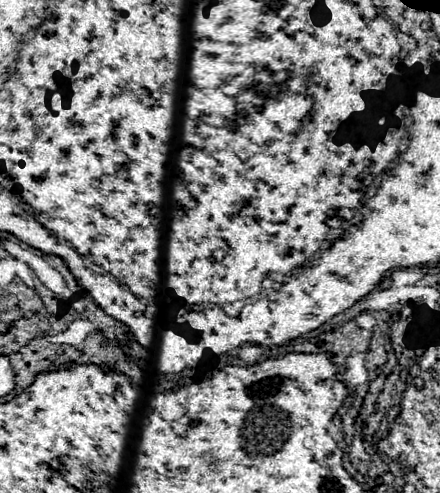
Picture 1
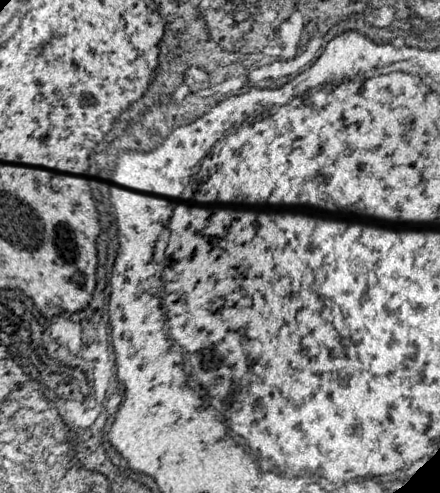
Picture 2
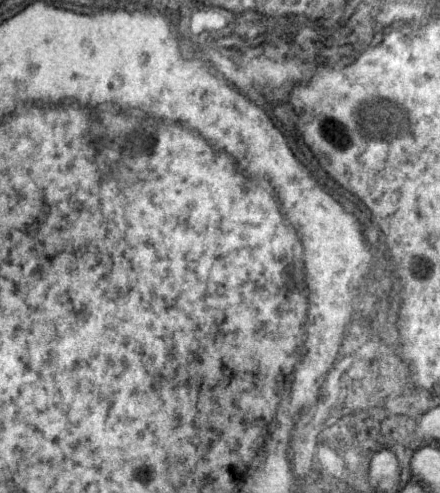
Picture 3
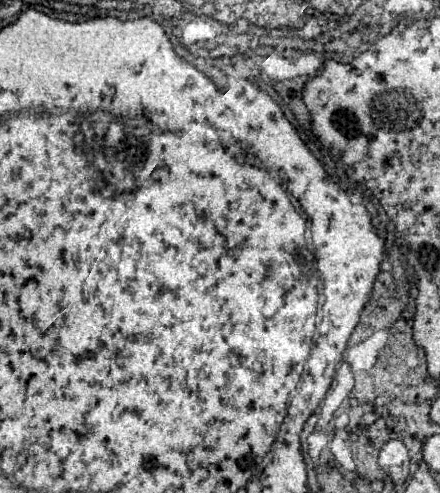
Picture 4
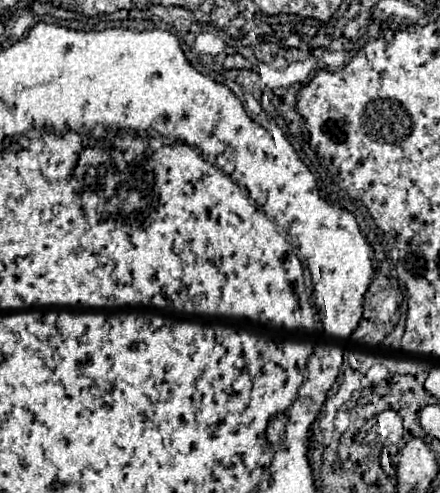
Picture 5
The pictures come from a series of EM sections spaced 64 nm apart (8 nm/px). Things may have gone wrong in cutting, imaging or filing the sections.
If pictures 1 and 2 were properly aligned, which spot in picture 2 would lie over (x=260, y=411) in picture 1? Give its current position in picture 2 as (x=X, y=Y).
(x=40, y=229)

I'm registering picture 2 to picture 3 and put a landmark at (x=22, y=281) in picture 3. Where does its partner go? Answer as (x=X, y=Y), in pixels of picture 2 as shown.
(x=383, y=343)

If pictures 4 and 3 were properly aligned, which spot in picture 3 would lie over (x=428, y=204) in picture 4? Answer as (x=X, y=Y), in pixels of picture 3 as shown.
(x=420, y=214)

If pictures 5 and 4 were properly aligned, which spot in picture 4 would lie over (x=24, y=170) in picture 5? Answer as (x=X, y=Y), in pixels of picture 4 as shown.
(x=16, y=143)

